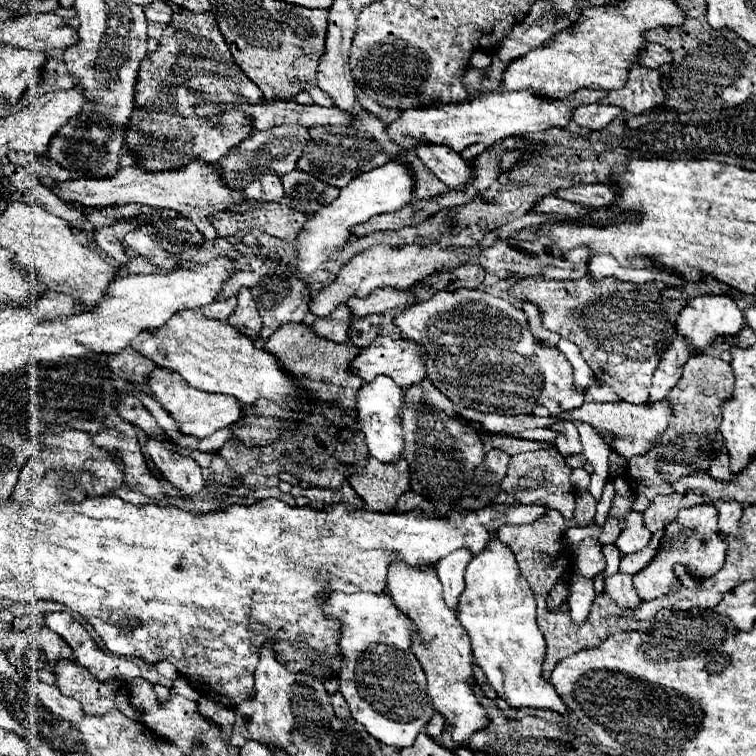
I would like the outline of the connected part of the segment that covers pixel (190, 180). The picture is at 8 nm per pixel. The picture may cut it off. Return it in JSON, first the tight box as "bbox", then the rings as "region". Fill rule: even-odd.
{"bbox":[56,159,244,241],"region":[[[192,159],[188,165],[176,171],[144,171],[140,167],[124,167],[118,169],[112,177],[102,179],[74,179],[64,181],[56,187],[56,195],[64,201],[76,201],[84,207],[108,207],[108,205],[126,205],[140,203],[156,209],[172,209],[186,215],[194,223],[205,241],[215,240],[218,235],[206,215],[228,209],[228,205],[242,203],[244,195],[238,189],[232,189],[224,183],[224,175],[220,175],[222,167],[218,163],[206,163],[204,159]]]}

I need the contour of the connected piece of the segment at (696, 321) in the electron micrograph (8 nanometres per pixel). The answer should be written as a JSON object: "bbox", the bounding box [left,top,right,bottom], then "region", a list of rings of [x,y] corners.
{"bbox":[678,295,744,353],"region":[[[700,295],[686,299],[684,309],[678,315],[678,333],[682,333],[688,339],[690,349],[696,353],[704,351],[708,345],[712,345],[714,337],[718,335],[734,335],[742,329],[744,319],[742,311],[736,305],[736,299],[732,295]]]}

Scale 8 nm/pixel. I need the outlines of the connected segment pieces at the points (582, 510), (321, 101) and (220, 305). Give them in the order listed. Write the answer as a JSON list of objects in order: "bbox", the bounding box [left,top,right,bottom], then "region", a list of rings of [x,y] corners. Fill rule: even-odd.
[{"bbox":[574,491,596,527],"region":[[[580,491],[576,497],[576,511],[574,511],[574,519],[578,523],[578,527],[586,527],[588,523],[594,521],[596,515],[596,501],[590,495],[590,491]]]},{"bbox":[302,83,332,107],"region":[[[304,83],[304,85],[302,85],[302,91],[310,93],[310,97],[314,99],[316,105],[324,105],[324,107],[330,107],[330,105],[332,105],[332,99],[328,99],[328,95],[324,95],[318,87],[314,87],[314,85],[310,85],[310,83]]]},{"bbox":[202,297,238,319],"region":[[[230,297],[230,299],[224,299],[224,301],[218,301],[218,303],[210,303],[208,307],[202,309],[204,315],[208,315],[210,319],[228,319],[238,307],[238,299],[236,297]]]}]

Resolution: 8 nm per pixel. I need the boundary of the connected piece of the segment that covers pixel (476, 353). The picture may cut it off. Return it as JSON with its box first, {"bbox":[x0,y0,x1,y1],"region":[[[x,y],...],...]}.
{"bbox":[394,289,584,417],"region":[[[456,289],[456,291],[438,291],[434,293],[428,301],[422,301],[414,307],[410,307],[410,311],[402,311],[400,315],[396,315],[394,319],[394,325],[400,327],[406,335],[406,339],[412,339],[424,347],[428,347],[428,359],[426,359],[426,367],[428,367],[428,379],[454,403],[454,405],[460,405],[460,407],[472,407],[476,411],[498,411],[498,409],[504,409],[506,413],[512,413],[512,411],[520,411],[520,413],[532,413],[532,409],[536,405],[546,405],[550,415],[556,417],[556,415],[562,415],[564,411],[572,411],[576,407],[580,407],[584,403],[584,393],[576,389],[574,385],[574,377],[572,377],[572,365],[568,363],[568,359],[556,349],[556,347],[546,347],[546,345],[540,345],[534,335],[530,333],[528,329],[528,321],[526,321],[526,315],[520,307],[514,307],[510,301],[506,299],[500,299],[500,297],[492,297],[488,295],[486,291],[480,291],[480,289]]]}

